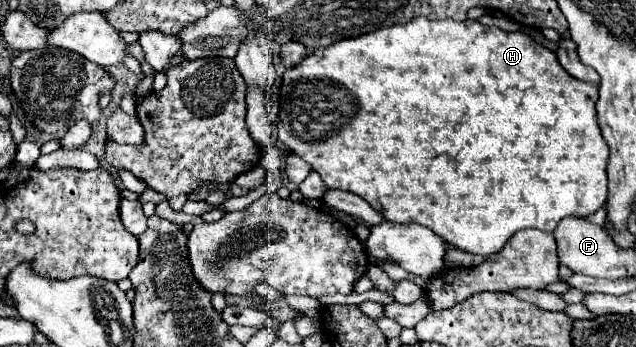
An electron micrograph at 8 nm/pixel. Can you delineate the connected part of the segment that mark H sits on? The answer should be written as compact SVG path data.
M415 17L413 21L407 21L403 25L391 25L391 27L383 27L381 31L373 31L367 35L359 35L355 39L345 39L339 43L333 43L331 47L323 47L323 49L315 49L309 51L307 57L303 61L299 61L295 67L287 69L283 73L283 81L281 81L281 89L279 89L279 119L277 119L277 133L279 133L279 141L291 149L293 153L297 153L301 159L305 159L323 179L323 183L327 187L333 189L343 189L343 191L351 191L359 197L363 197L375 211L379 211L383 215L383 219L387 221L395 221L395 223L419 223L419 225L427 225L431 227L439 237L443 237L449 245L467 251L467 253L479 253L479 255L491 255L501 251L501 247L507 243L507 239L511 235L515 235L521 229L539 229L539 231L553 231L557 227L557 223L567 217L567 215L577 215L577 217L587 217L591 213L595 213L599 207L605 205L607 201L607 157L609 157L609 147L605 143L605 139L601 137L601 129L597 125L597 113L595 113L595 103L599 97L599 87L595 83L585 83L585 81L577 81L571 75L567 75L567 71L557 63L557 55L543 47L541 43L537 43L535 39L531 39L525 33L507 33L499 27L485 27L479 21L451 21L451 19L443 19L443 21L431 21L425 17Z

